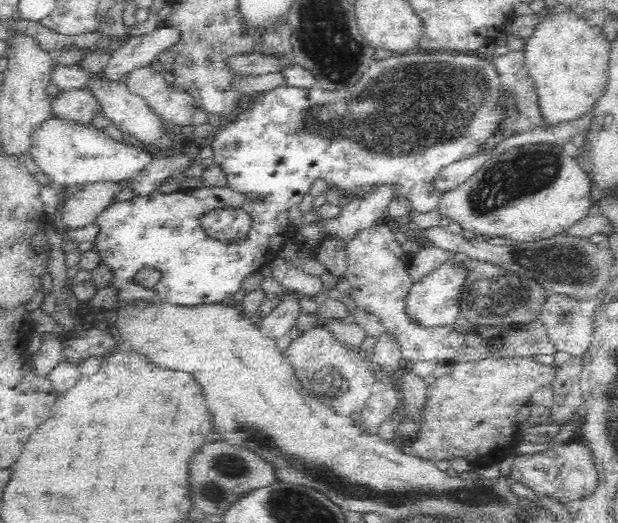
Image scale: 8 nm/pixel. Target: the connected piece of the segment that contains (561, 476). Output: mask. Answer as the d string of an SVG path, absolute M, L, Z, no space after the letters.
M581 441L562 443L547 451L513 456L509 476L517 484L533 490L539 497L547 496L561 506L587 498L598 484L590 449Z

